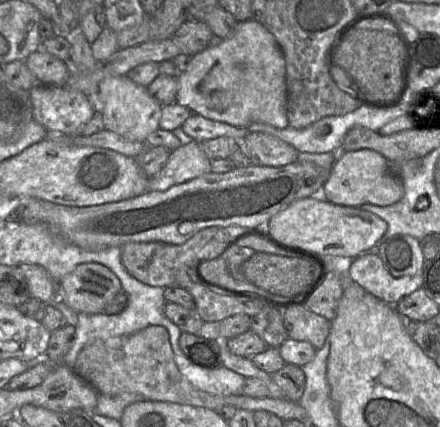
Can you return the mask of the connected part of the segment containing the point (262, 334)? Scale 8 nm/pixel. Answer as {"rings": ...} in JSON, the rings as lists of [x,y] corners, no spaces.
{"rings":[[[266,305],[251,317],[250,330],[256,333],[268,347],[278,349],[288,338],[282,315],[283,310]]]}

